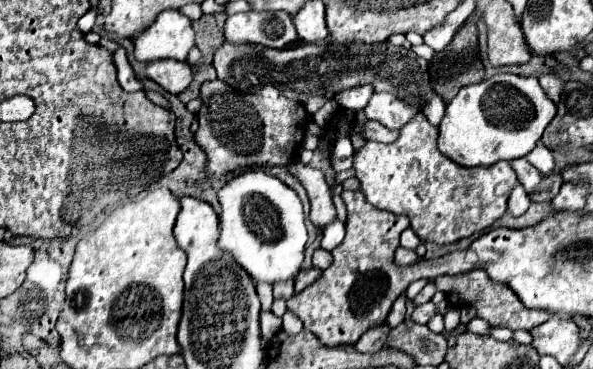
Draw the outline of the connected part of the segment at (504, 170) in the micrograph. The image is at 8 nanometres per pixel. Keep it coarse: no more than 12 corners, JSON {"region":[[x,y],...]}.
{"region":[[422,113],[354,171],[370,205],[448,245],[500,219],[508,161],[460,167]]}

